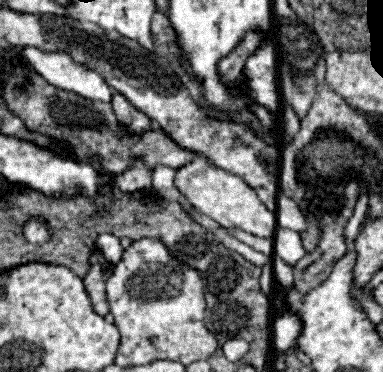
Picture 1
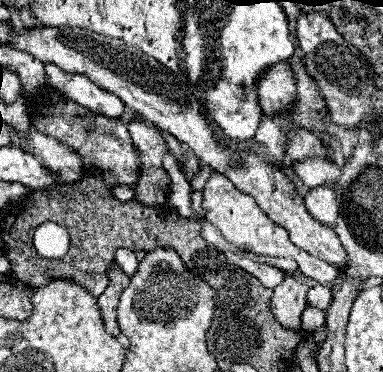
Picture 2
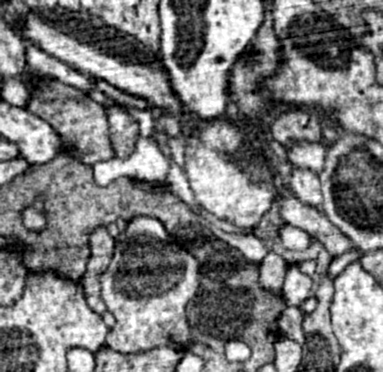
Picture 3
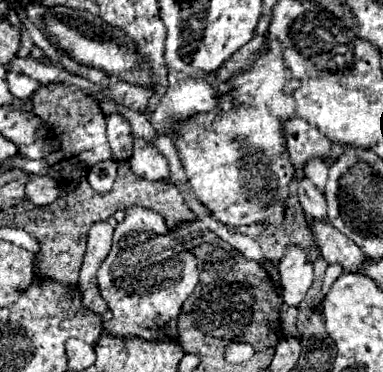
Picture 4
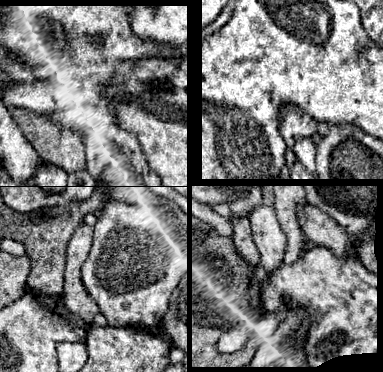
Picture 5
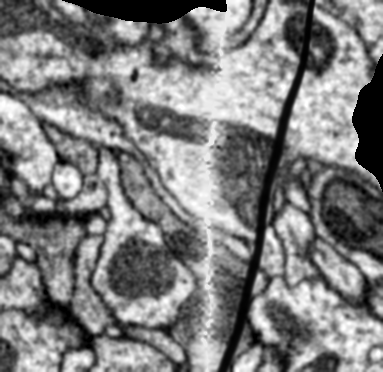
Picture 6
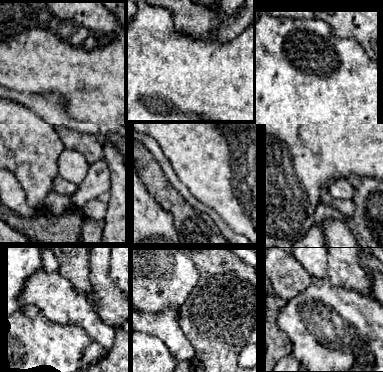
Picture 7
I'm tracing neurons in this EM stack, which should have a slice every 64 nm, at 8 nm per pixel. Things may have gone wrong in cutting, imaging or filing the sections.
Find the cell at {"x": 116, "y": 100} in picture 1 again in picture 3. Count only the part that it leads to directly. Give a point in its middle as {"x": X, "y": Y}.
{"x": 124, "y": 130}

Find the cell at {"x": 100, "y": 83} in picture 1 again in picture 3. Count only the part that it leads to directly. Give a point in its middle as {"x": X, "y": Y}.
{"x": 44, "y": 64}

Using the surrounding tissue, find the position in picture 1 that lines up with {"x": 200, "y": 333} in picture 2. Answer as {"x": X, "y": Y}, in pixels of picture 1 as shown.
{"x": 194, "y": 313}

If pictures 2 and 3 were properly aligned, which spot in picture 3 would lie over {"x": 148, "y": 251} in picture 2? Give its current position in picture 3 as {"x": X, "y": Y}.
{"x": 131, "y": 227}

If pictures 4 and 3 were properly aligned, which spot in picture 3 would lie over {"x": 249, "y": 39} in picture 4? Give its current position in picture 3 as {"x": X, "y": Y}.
{"x": 246, "y": 40}

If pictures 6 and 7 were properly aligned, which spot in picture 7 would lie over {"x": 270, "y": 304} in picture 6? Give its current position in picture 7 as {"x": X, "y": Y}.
{"x": 309, "y": 307}

